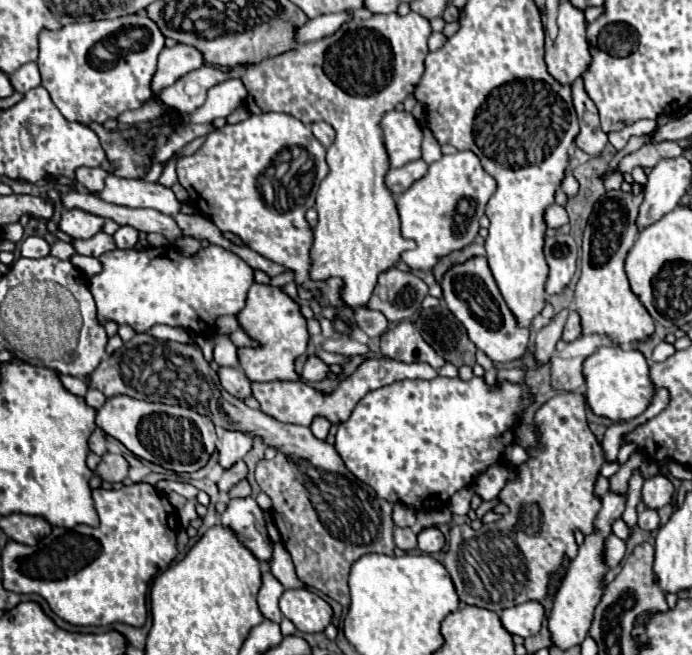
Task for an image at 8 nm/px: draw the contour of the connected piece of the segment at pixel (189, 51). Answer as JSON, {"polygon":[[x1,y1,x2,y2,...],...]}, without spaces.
{"polygon":[[176,44,174,48,164,48,162,54,158,56,158,68,150,82,154,96,160,94,164,88,172,86,178,78,182,78,190,70,200,68,202,64,204,64,202,54,192,46]]}

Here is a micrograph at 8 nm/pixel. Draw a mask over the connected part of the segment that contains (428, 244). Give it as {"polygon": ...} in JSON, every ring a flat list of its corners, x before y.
{"polygon":[[456,152,452,156,442,156,442,160,430,164,428,174,414,182,396,200,402,222,402,238,412,238,416,242,416,250,402,252,400,260,412,270,428,272,440,258,472,244,480,228,478,218,484,214,484,206,494,192,496,182,480,166,474,152]]}

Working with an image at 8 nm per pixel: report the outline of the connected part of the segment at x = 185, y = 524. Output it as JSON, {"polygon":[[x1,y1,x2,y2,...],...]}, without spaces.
{"polygon":[[188,500,184,507,178,511,178,521,182,528,188,528,192,520,198,517,196,512,196,501]]}

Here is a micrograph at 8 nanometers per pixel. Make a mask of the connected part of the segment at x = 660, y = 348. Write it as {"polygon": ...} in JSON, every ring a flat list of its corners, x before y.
{"polygon":[[660,342,656,348,654,348,654,354,652,354,652,360,656,362,662,362,662,360,666,360,668,356,672,356,676,352,676,348,672,346,672,344,668,344,668,342]]}

